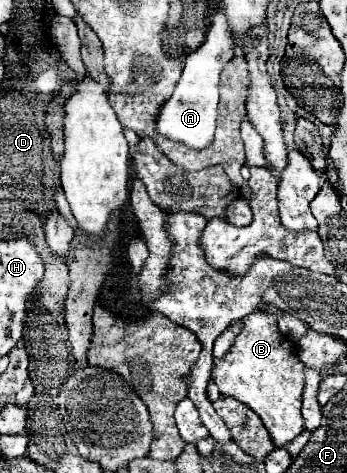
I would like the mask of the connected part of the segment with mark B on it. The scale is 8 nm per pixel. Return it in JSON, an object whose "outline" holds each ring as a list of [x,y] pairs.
{"outline":[[[254,312],[242,320],[242,330],[232,348],[222,358],[214,358],[212,382],[220,394],[232,396],[252,408],[262,418],[276,446],[282,448],[304,430],[304,418],[300,414],[304,364],[296,354],[296,344],[278,332],[274,314]]]}

